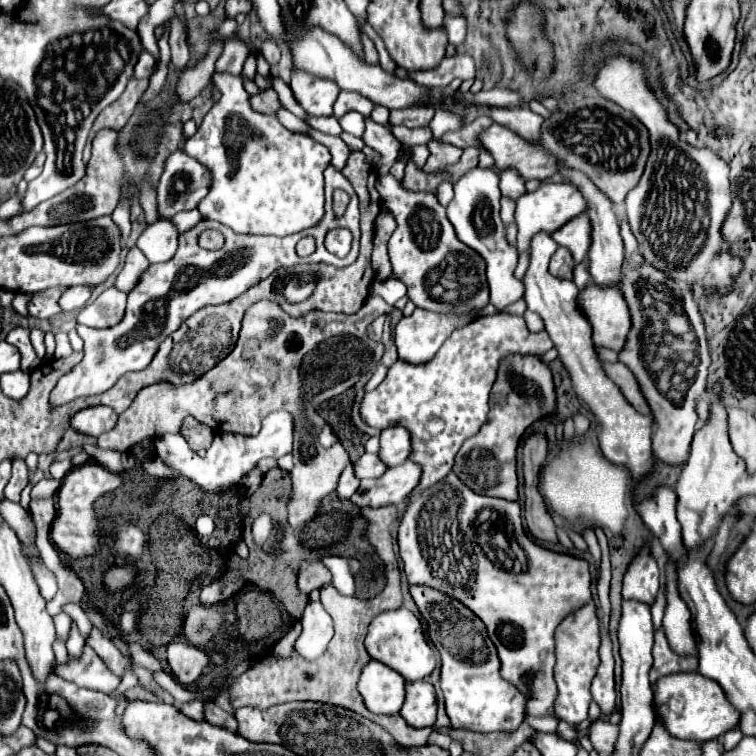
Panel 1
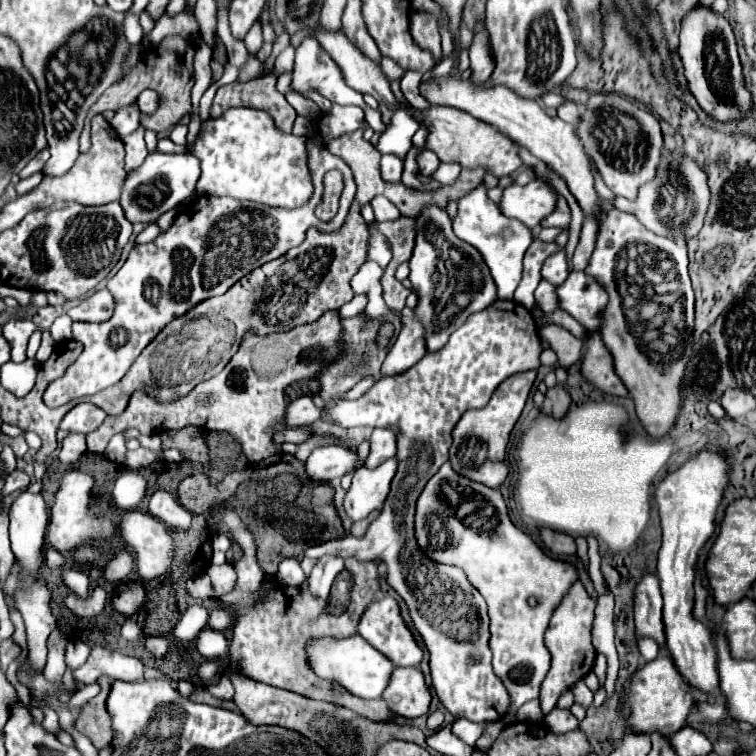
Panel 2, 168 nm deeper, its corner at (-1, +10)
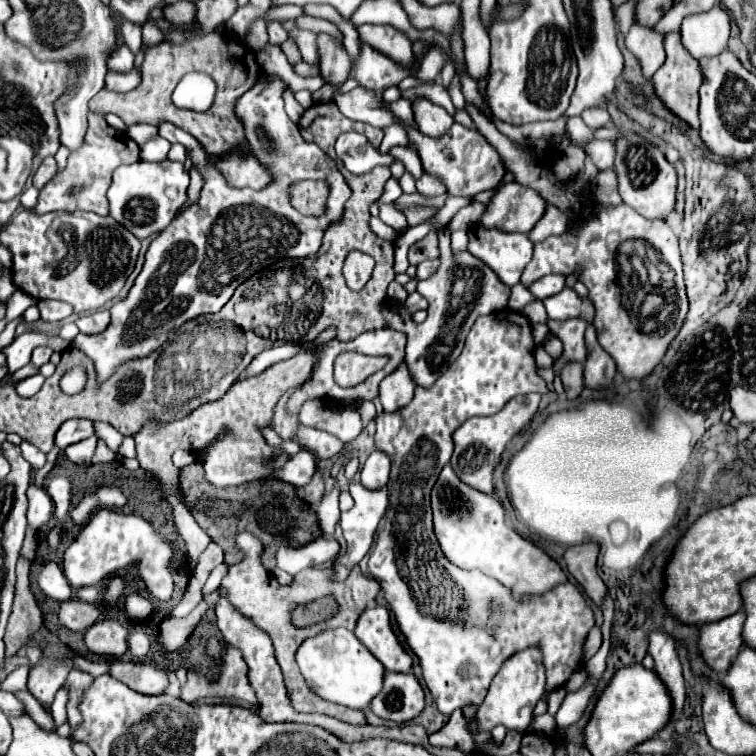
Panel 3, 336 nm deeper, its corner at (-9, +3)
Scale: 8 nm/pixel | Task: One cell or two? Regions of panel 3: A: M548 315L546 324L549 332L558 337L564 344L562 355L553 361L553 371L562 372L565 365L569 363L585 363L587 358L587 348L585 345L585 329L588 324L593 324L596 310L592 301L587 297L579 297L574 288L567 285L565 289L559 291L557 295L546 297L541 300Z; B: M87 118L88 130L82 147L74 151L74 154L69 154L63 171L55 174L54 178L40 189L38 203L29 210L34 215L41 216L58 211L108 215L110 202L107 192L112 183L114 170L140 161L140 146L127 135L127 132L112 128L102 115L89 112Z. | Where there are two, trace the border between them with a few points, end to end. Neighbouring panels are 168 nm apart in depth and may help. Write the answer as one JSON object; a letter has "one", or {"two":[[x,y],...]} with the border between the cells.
{"A":{"two":[[548,318],[559,320],[581,318],[589,323]]},"B":"one"}

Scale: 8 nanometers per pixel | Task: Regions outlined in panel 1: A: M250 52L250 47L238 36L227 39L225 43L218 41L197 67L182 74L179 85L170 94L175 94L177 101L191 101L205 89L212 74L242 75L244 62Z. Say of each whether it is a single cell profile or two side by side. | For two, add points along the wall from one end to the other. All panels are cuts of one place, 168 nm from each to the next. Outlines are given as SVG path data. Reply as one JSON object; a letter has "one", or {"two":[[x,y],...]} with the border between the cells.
{"A":{"two":[[224,43],[214,61],[214,72]]}}

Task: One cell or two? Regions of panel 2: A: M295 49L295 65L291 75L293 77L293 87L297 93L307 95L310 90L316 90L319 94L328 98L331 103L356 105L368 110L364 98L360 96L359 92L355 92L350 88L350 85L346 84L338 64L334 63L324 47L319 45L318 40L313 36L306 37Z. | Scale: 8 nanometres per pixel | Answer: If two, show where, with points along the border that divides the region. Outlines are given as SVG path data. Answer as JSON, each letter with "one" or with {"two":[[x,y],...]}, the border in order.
{"A":"one"}

